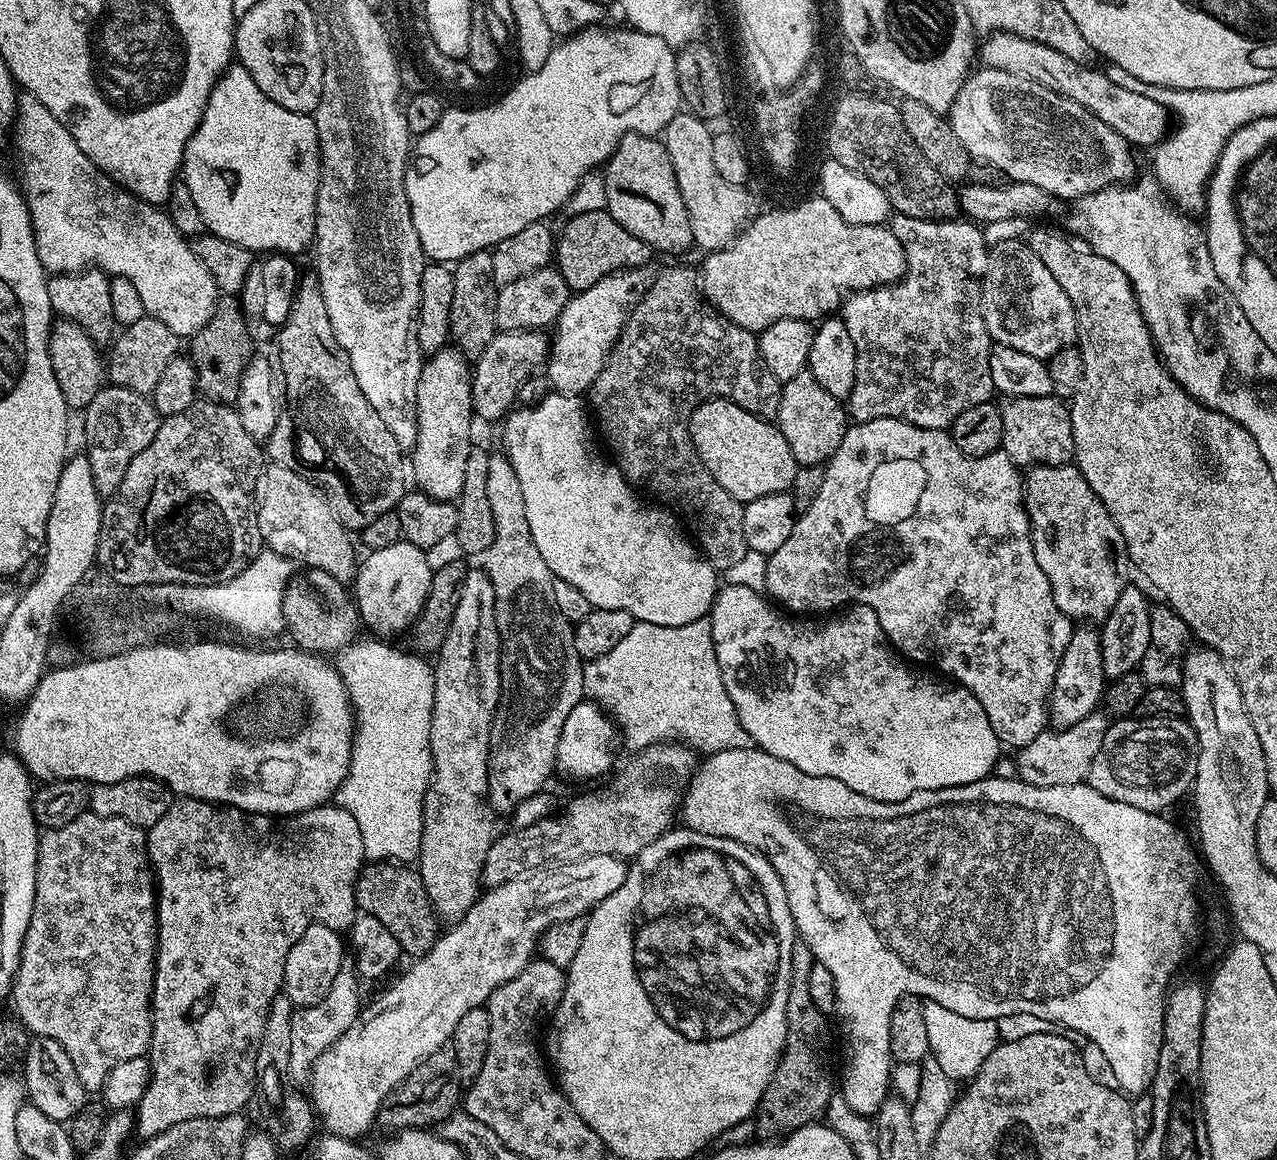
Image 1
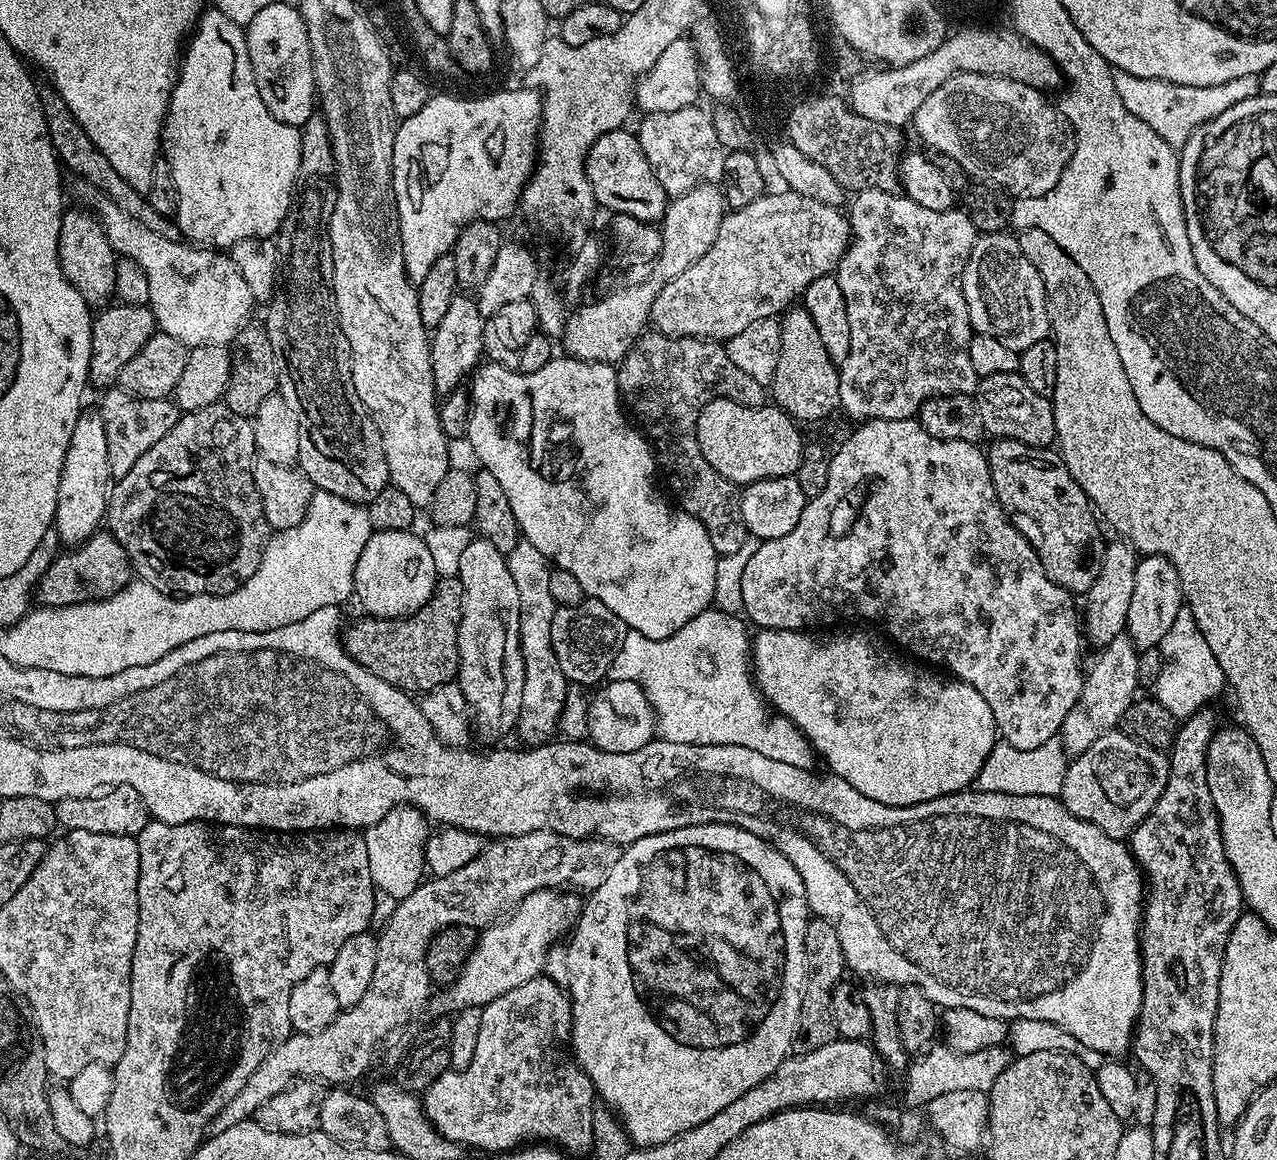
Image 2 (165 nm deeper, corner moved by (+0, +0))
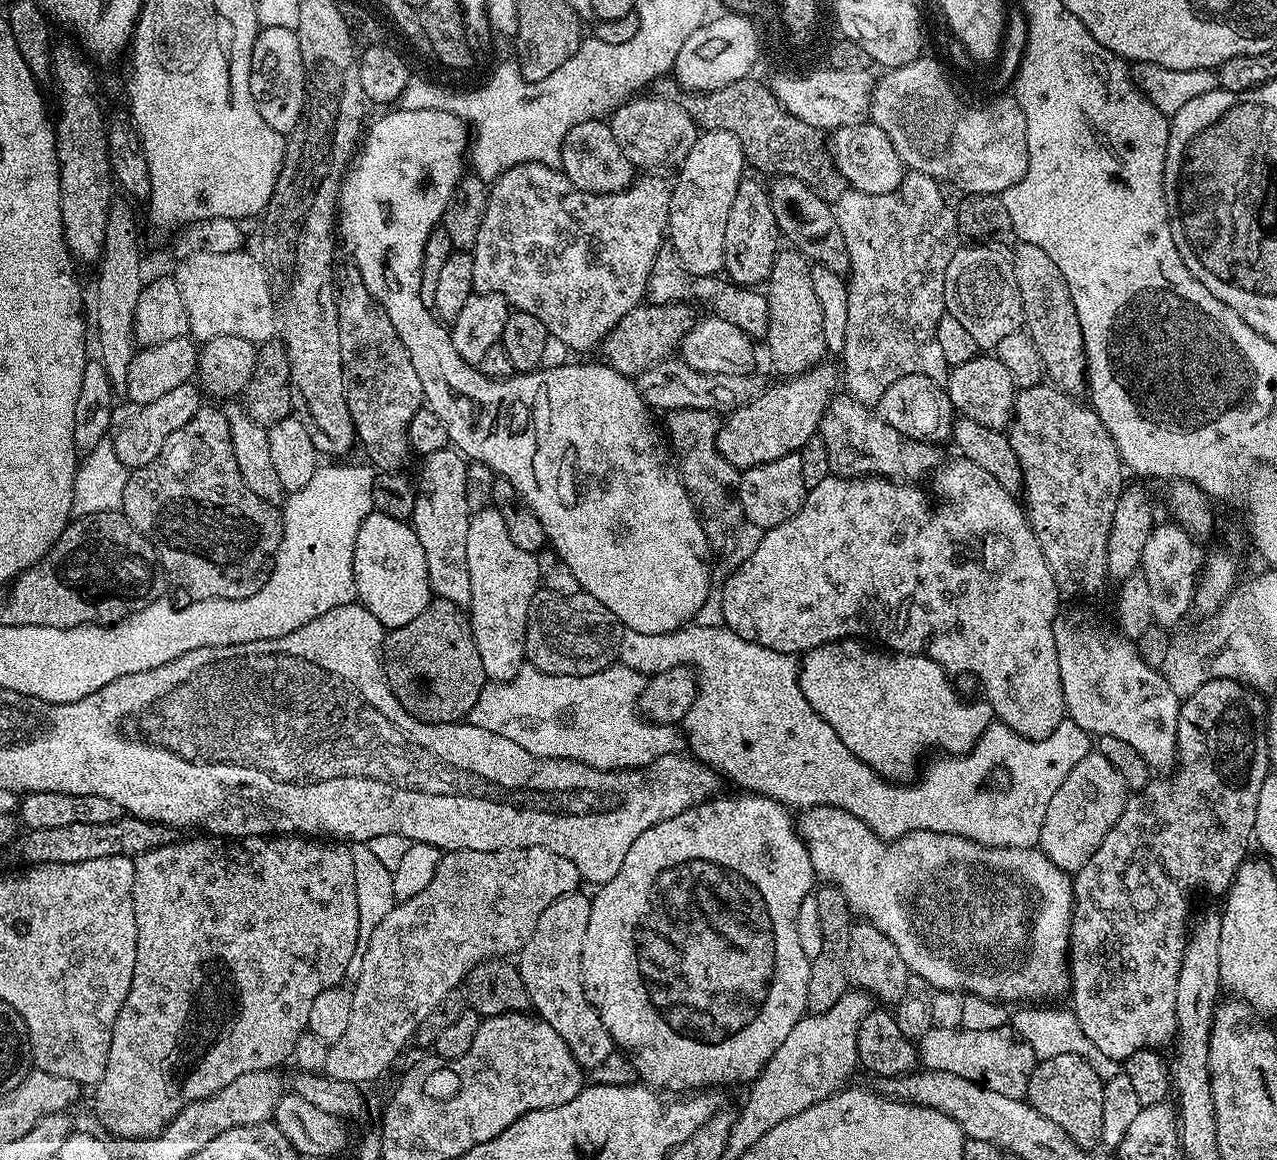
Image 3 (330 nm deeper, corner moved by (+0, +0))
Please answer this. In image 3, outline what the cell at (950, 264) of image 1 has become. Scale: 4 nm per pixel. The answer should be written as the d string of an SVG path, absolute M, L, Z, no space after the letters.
M909 171L904 180L900 183L900 188L890 194L866 194L855 190L846 190L842 198L834 202L838 226L841 227L842 234L845 236L845 248L849 250L850 256L850 275L847 277L848 301L846 302L846 342L842 359L844 359L844 368L842 364L842 380L848 383L846 388L847 395L853 396L860 404L874 406L906 374L926 374L930 378L940 380L947 377L950 366L942 354L942 346L938 344L938 322L946 314L944 307L944 287L946 286L946 270L950 266L950 258L954 258L958 247L958 231L956 223L956 213L950 205L942 202L940 193L941 185L934 179L921 172Z

